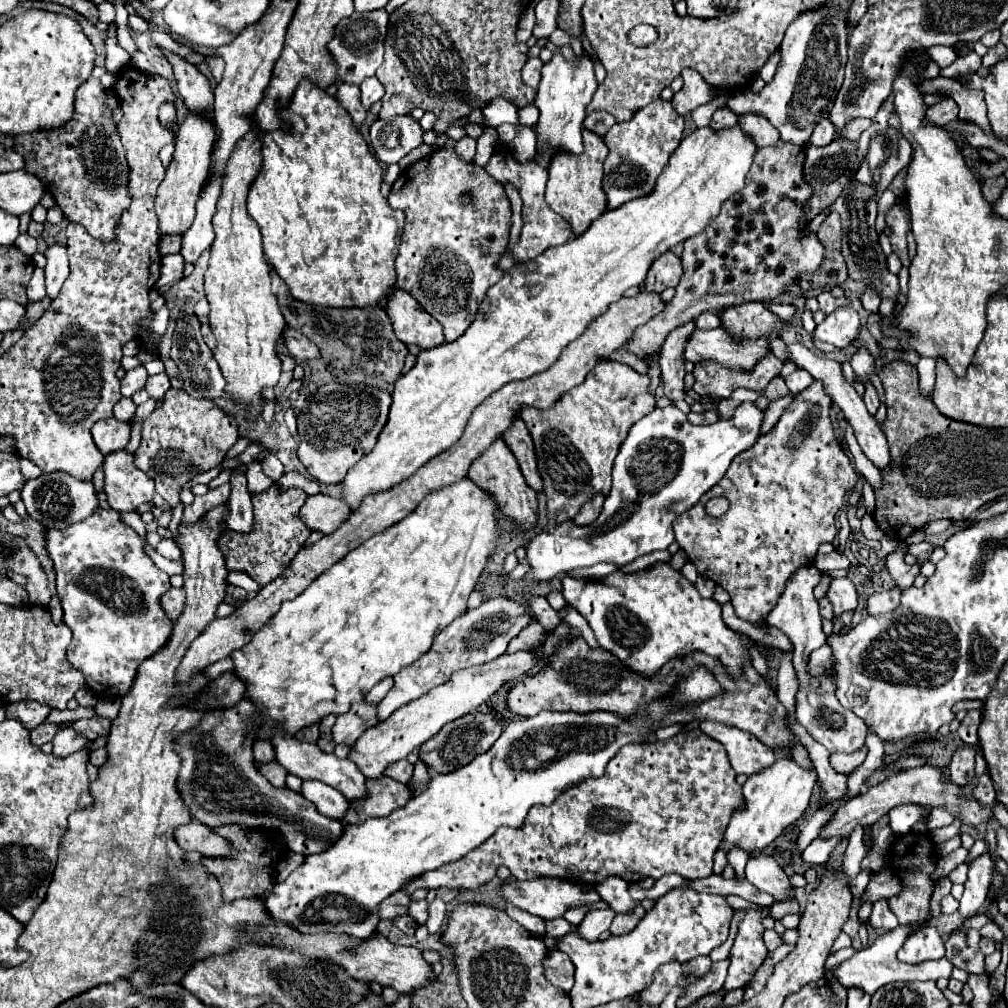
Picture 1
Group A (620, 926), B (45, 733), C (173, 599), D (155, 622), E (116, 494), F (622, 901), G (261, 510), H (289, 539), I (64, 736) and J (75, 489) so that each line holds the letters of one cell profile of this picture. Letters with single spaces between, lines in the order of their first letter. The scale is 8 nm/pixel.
A
B
C
D
E
F
G H
I
J

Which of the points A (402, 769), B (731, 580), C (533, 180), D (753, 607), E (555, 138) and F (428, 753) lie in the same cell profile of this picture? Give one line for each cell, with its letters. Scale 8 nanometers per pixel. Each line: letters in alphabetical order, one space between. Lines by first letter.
A
B D
C
E
F

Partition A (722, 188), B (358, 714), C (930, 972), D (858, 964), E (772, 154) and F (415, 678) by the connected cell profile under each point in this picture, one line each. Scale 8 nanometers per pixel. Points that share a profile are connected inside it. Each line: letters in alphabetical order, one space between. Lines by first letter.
A
B
C D
E
F

